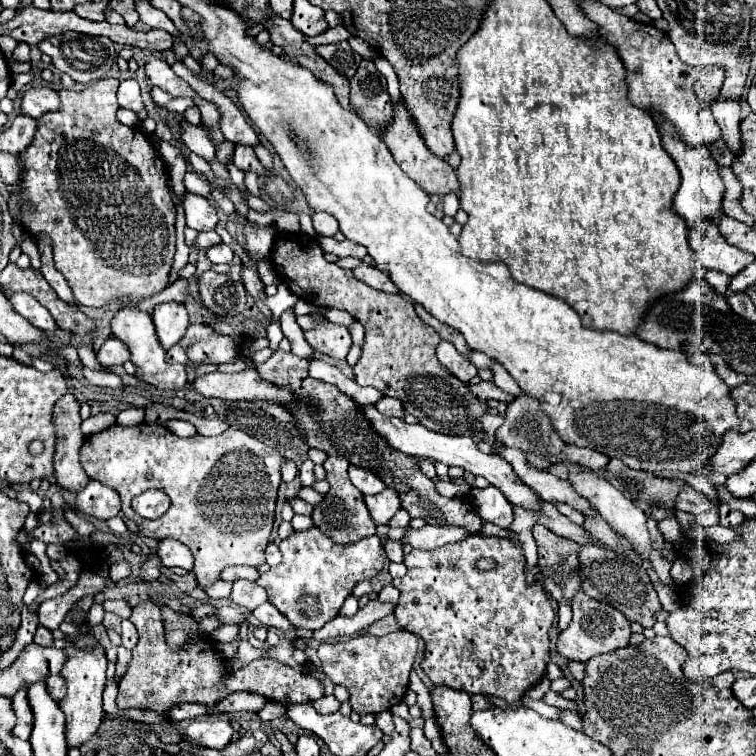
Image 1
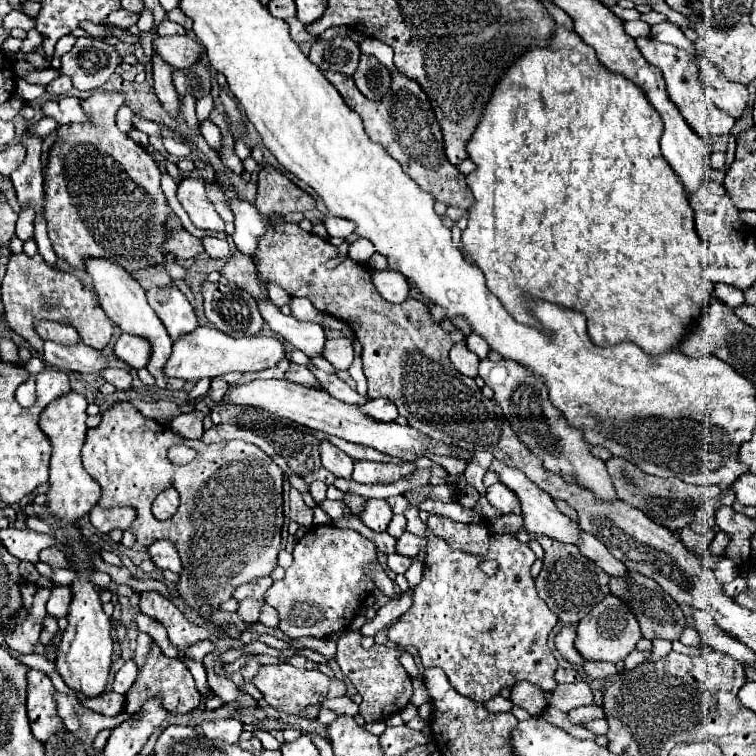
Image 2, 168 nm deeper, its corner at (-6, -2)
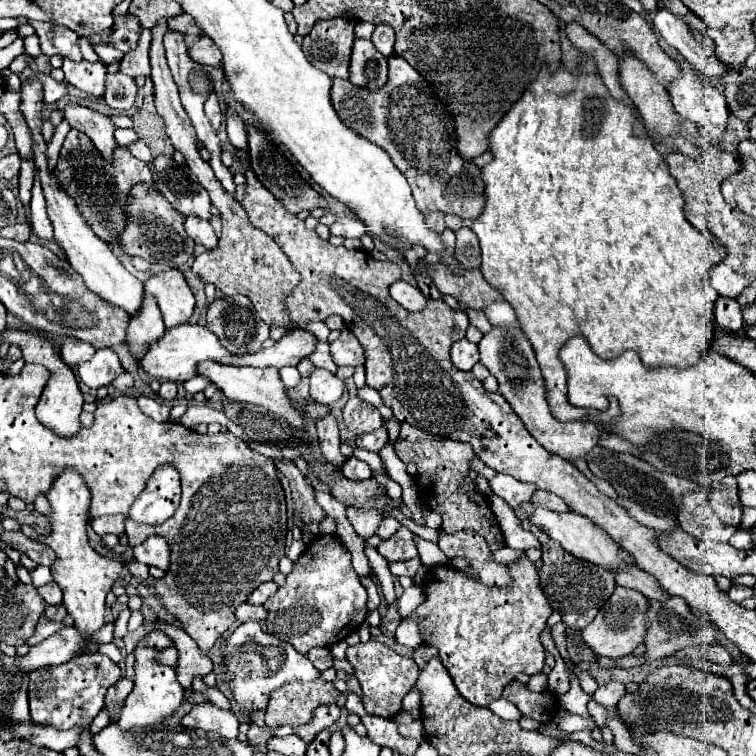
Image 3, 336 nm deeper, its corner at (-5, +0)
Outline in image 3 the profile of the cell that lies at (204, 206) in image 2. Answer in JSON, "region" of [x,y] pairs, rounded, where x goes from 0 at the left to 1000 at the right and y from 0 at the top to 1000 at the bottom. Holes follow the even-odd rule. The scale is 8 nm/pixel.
{"region":[[[206,208],[206,229],[204,239],[209,253],[225,266],[225,271],[238,279],[243,287],[259,284],[265,290],[278,292],[280,266],[249,218],[235,218],[225,213],[225,208]]]}

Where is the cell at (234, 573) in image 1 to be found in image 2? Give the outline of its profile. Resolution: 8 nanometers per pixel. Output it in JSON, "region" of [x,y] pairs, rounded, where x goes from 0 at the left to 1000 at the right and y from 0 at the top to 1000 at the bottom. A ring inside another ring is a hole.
{"region":[[[348,763],[348,766],[332,769],[332,771],[321,774],[321,776],[316,776],[308,790],[311,790],[313,795],[319,795],[319,792],[348,792],[348,787],[351,787],[351,782],[358,776],[358,771],[361,771],[358,763]]]}

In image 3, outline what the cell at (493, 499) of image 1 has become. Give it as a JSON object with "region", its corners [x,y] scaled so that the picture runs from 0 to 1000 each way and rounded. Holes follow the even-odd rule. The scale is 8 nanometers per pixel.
{"region":[[[656,628],[651,636],[648,636],[648,644],[651,649],[664,657],[677,673],[685,673],[690,665],[701,663],[701,657],[706,655],[709,644],[701,642],[701,639],[690,639],[675,628]]]}

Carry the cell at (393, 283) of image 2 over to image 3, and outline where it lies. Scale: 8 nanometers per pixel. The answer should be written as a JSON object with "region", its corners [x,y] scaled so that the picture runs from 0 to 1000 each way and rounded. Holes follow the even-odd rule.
{"region":[[[521,372],[516,377],[516,390],[540,411],[556,411],[563,403],[563,393],[553,380],[545,380],[540,372]]]}

